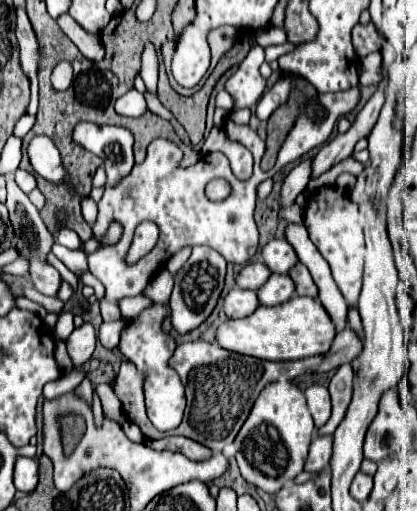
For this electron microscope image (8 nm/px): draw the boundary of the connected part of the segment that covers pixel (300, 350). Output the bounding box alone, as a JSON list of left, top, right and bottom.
[215,296,335,360]

